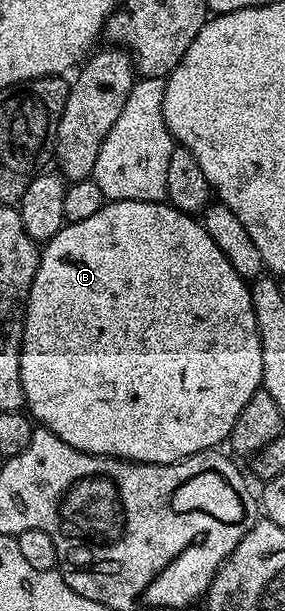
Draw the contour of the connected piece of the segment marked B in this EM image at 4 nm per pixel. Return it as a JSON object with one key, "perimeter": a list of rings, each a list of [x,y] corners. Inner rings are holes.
{"perimeter":[[[116,199],[106,202],[100,209],[100,213],[92,213],[92,217],[87,217],[85,221],[66,223],[60,229],[60,233],[45,240],[38,256],[36,277],[32,281],[32,289],[25,305],[26,320],[22,326],[22,348],[20,349],[20,381],[26,398],[25,410],[37,426],[47,427],[52,433],[56,433],[56,437],[60,437],[60,441],[68,441],[72,449],[80,449],[89,455],[109,455],[112,459],[125,459],[132,463],[175,463],[181,459],[187,459],[189,455],[217,448],[229,440],[232,425],[236,425],[236,417],[240,417],[240,409],[244,409],[244,405],[248,405],[250,398],[262,387],[262,338],[256,325],[256,313],[252,309],[252,297],[247,280],[242,279],[240,273],[236,273],[236,269],[232,269],[228,257],[220,253],[220,245],[212,241],[205,226],[195,216],[185,215],[184,212],[171,207],[169,202],[145,203],[144,201]]]}

